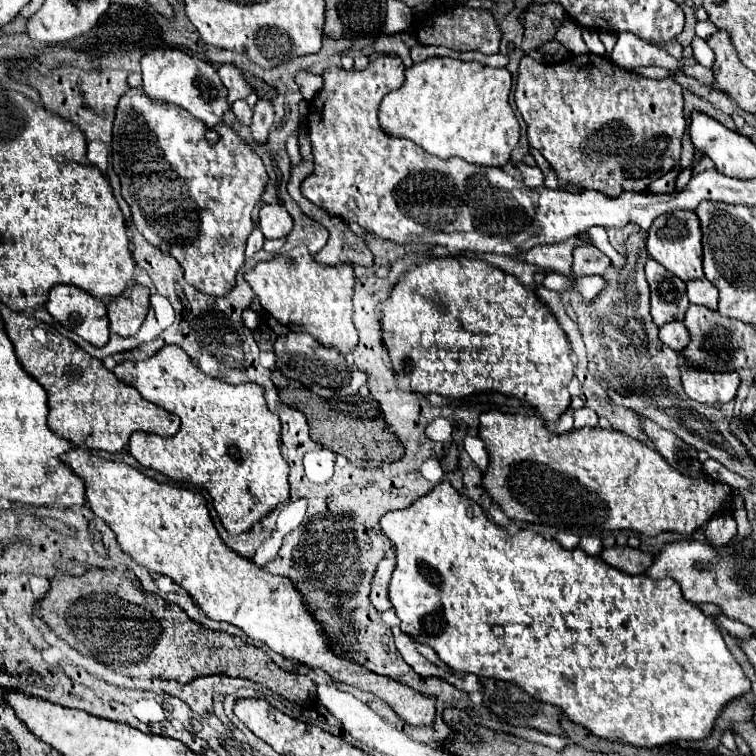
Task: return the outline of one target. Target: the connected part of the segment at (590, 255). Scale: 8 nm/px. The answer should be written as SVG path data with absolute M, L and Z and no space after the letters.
M590 244L578 246L574 250L572 272L576 272L578 276L584 276L584 274L602 274L608 266L610 266L610 258L606 258L600 250L596 250Z

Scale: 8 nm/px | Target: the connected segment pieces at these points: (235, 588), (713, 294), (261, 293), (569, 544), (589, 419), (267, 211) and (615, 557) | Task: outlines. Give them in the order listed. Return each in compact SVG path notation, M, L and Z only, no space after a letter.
M70 448L70 452L62 456L62 462L82 478L90 510L112 528L118 546L150 572L170 576L176 584L186 588L206 616L238 626L248 638L264 642L284 658L304 662L334 680L376 694L412 726L430 726L436 712L436 698L422 696L392 678L372 674L360 664L340 660L332 654L326 634L306 612L304 600L292 582L266 572L220 540L200 492L158 484L128 464L98 458L82 448Z
M706 278L690 280L686 282L686 288L692 304L702 304L702 306L708 306L710 310L718 308L718 290Z
M298 246L270 262L256 264L244 278L256 292L262 308L290 330L308 332L322 346L336 348L344 356L356 348L358 332L352 322L354 270L350 264L322 266L306 246Z
M558 532L558 534L556 534L556 540L560 542L560 546L562 546L562 548L568 548L568 550L576 548L576 546L578 546L578 542L580 542L580 538L578 538L578 536L568 534L568 532Z
M592 408L574 410L572 416L574 416L574 428L584 428L584 426L596 426L598 424L598 414Z
M262 204L258 226L266 238L284 238L292 230L292 216L282 204Z
M628 546L606 548L606 550L602 550L600 558L626 574L642 574L652 564L650 554L644 554L644 552L628 548Z

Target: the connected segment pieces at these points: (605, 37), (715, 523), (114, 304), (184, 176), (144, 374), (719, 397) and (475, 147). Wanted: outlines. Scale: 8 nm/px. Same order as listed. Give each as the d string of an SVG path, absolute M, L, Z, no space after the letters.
M600 31L599 38L600 38L601 42L604 44L605 49L606 49L606 53L605 53L604 57L606 59L610 60L611 59L610 55L617 42L618 36L616 33L613 33L613 32Z
M722 512L716 518L712 518L706 526L704 526L704 534L706 540L714 546L724 546L730 544L730 540L736 536L736 522L734 516L730 512Z
M134 284L108 304L110 330L120 336L134 336L148 314L148 288Z
M128 90L120 102L118 102L118 108L116 108L116 120L114 120L114 140L112 140L112 164L114 164L114 170L116 174L120 176L120 182L122 182L122 198L128 202L130 210L132 210L132 220L138 228L138 232L152 244L152 246L158 246L160 250L168 252L170 256L174 256L178 260L178 264L182 266L184 270L184 278L188 284L192 284L194 288L198 288L200 292L204 294L210 294L210 296L224 296L228 294L230 290L236 284L236 274L238 270L244 266L244 248L246 248L246 240L252 232L252 208L256 206L256 202L260 200L262 192L264 192L264 186L268 184L268 174L264 170L264 164L262 160L252 152L252 148L248 144L244 144L240 140L240 136L230 128L230 126L218 126L218 132L222 134L220 142L218 144L210 144L204 136L204 124L198 122L188 110L182 110L180 106L174 106L174 104L166 104L166 102L158 102L158 100L152 100L148 98L142 90Z
M162 346L154 356L142 362L120 362L114 368L114 374L120 382L136 388L146 400L162 408L176 408L174 414L178 414L182 420L180 432L172 438L134 432L128 442L128 452L144 468L158 470L176 482L190 482L208 490L218 518L230 534L242 534L250 530L272 508L288 500L288 464L280 454L280 418L266 408L264 390L260 386L232 386L212 378L198 370L180 346Z
M680 362L680 370L688 398L700 404L712 404L712 406L726 404L736 396L736 390L740 386L740 378L736 372L712 374L712 372L690 368L684 362Z
M426 58L406 70L402 88L388 92L380 104L380 126L386 136L408 138L438 158L462 158L480 166L504 166L510 152L518 144L520 126L510 108L508 96L512 88L512 74L508 68L488 68L480 62L462 62L454 58Z

